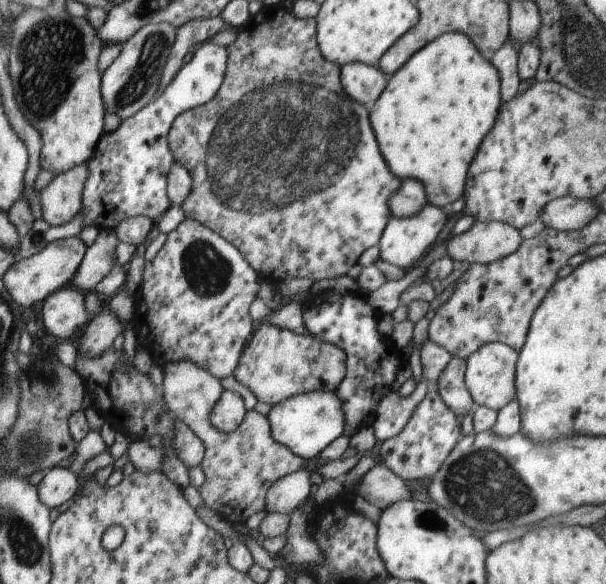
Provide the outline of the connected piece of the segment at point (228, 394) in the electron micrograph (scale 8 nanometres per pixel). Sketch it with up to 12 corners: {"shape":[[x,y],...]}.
{"shape":[[224,390],[211,411],[220,432],[234,434],[246,418],[238,392]]}

